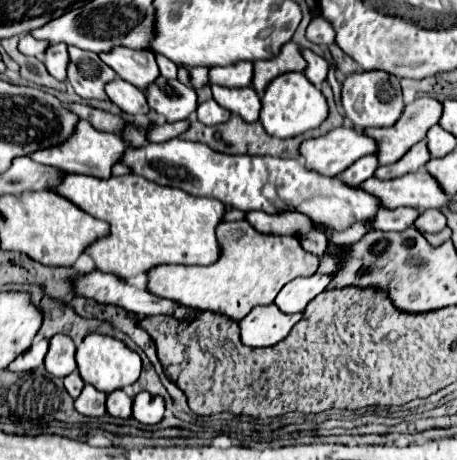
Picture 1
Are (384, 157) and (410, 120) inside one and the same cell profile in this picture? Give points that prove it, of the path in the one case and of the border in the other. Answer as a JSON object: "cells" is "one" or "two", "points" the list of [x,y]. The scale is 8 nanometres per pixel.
{"cells":"one","points":[[395,141]]}

